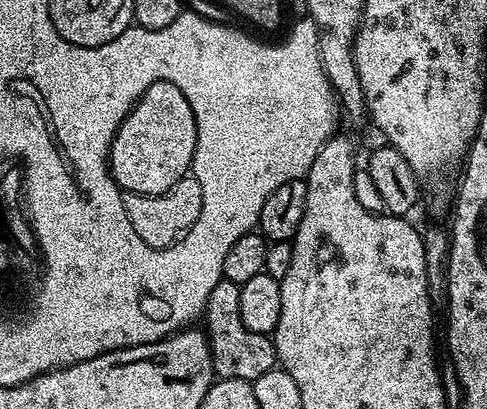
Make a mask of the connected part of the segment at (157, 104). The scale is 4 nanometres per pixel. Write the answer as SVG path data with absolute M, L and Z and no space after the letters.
M168 80L155 82L145 90L111 141L108 168L122 191L159 196L190 173L196 140L196 116L185 94Z

